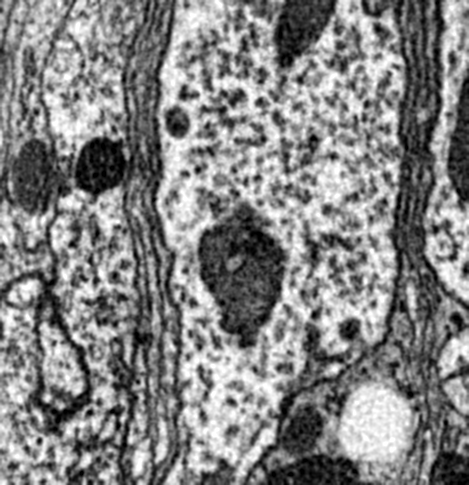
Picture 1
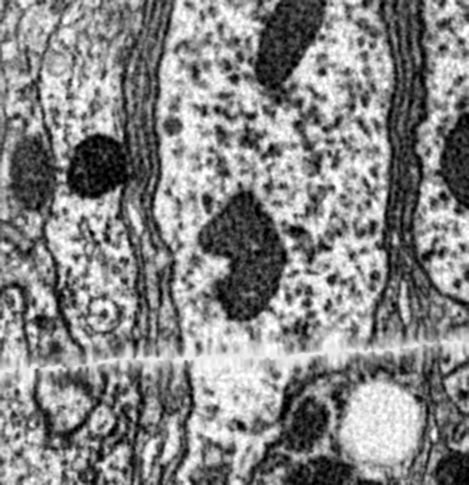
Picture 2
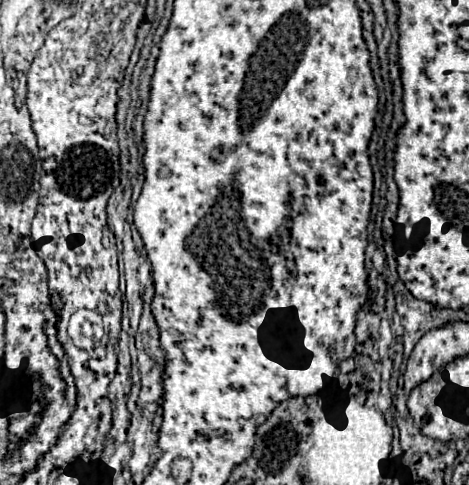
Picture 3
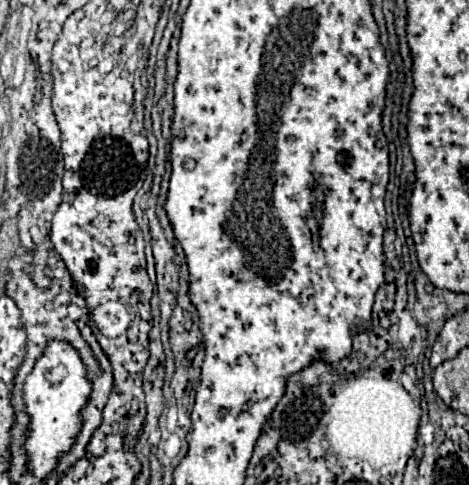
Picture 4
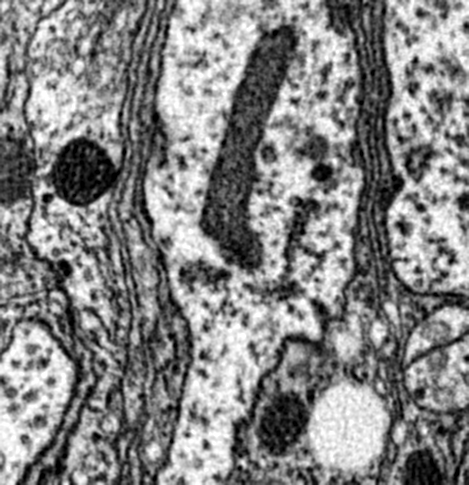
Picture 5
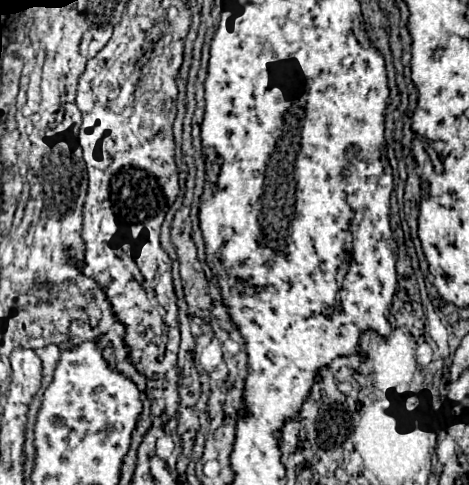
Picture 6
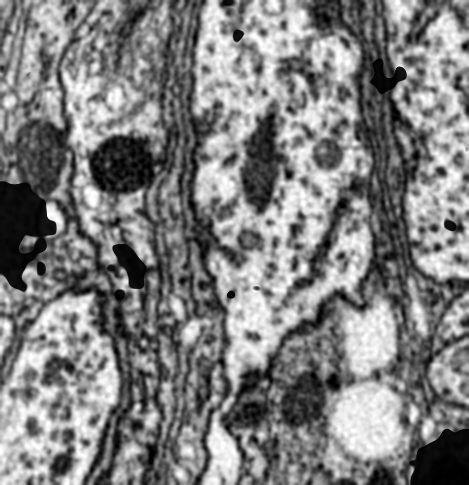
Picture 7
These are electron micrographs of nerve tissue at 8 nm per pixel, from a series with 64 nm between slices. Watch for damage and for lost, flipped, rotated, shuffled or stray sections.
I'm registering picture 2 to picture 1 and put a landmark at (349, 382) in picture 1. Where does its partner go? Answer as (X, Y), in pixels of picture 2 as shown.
(355, 382)

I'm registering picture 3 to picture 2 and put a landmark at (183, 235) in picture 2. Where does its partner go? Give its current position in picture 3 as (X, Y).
(160, 245)

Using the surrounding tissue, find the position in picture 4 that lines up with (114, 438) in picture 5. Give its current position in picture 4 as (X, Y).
(139, 440)

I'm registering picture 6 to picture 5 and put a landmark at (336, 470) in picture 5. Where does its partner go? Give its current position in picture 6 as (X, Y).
(384, 480)

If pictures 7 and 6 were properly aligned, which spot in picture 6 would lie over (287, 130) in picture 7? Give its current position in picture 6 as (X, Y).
(304, 153)

